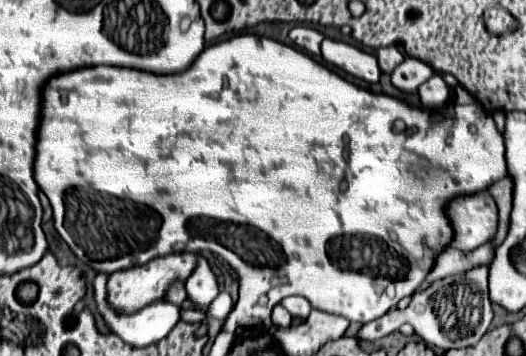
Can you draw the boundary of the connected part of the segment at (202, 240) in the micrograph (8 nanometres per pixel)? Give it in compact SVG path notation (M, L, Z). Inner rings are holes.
M245 33L205 47L193 67L181 75L153 75L125 67L89 67L85 71L57 75L57 79L45 87L45 123L41 123L41 139L37 141L35 175L39 189L51 201L57 233L85 265L99 273L145 265L149 259L175 253L175 245L179 243L185 247L183 251L189 253L211 251L223 257L239 275L239 301L227 317L223 331L241 333L247 327L269 329L273 307L289 295L301 295L313 309L343 315L361 325L379 319L403 297L411 297L417 291L431 273L437 255L449 247L453 225L447 217L447 205L451 199L487 191L507 175L507 159L505 139L497 131L493 117L485 113L481 105L449 105L439 113L415 107L397 97L373 93L349 83L325 65L313 61L307 53L289 45Z

